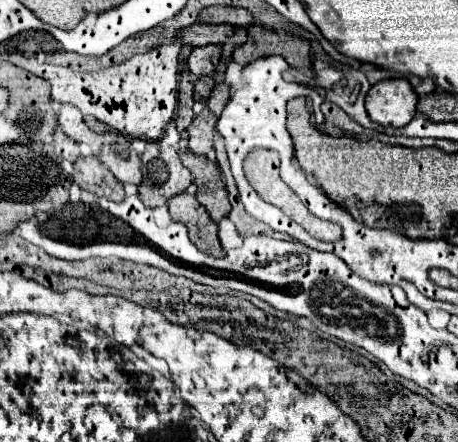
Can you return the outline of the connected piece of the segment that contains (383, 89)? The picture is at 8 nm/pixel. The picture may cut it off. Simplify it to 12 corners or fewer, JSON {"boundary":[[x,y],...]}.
{"boundary":[[383,79],[365,97],[371,121],[405,127],[417,95],[407,79]]}

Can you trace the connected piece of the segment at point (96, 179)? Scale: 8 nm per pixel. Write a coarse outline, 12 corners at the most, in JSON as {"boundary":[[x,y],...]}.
{"boundary":[[97,157],[75,161],[81,189],[123,201],[125,191]]}

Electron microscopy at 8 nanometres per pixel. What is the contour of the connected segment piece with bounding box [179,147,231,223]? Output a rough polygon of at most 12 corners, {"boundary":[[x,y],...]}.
{"boundary":[[189,147],[181,163],[195,177],[197,201],[219,223],[231,211],[219,169]]}

